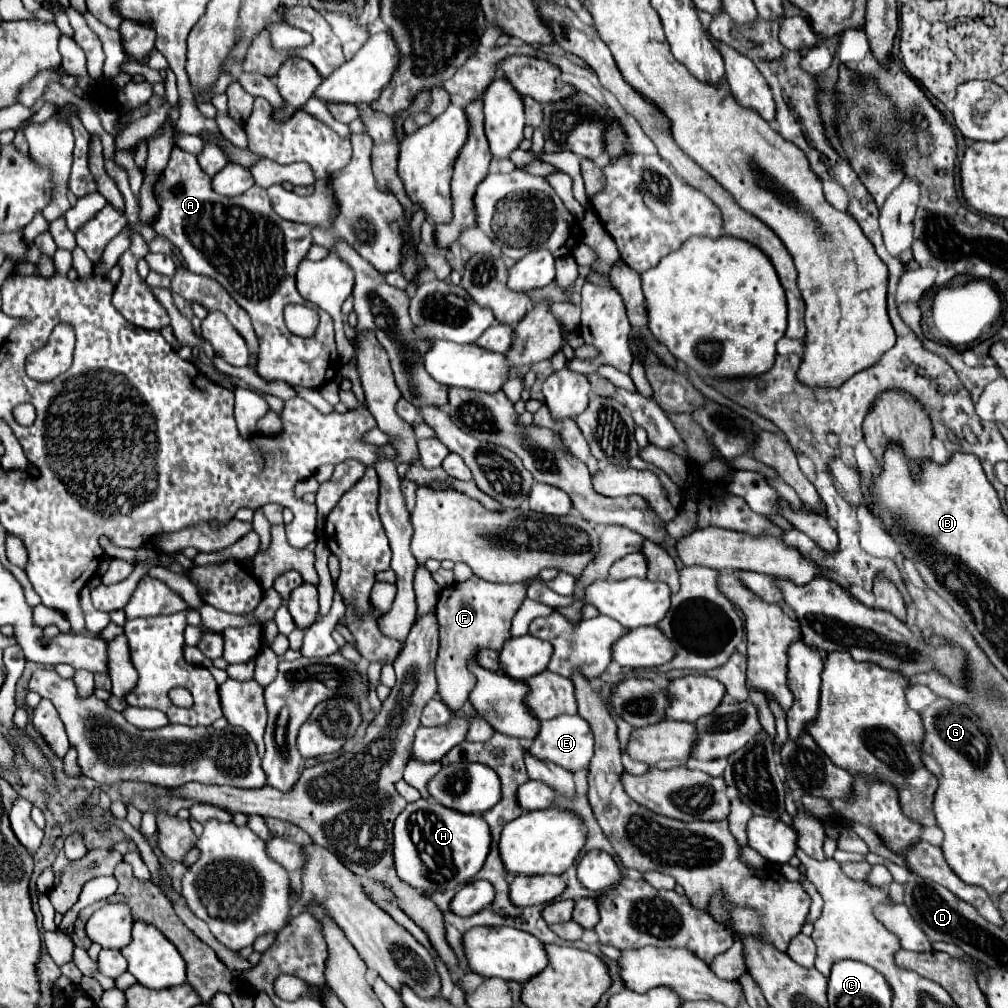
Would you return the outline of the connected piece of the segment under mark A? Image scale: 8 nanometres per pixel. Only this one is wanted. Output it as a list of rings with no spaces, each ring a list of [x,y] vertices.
[[[180,148],[172,150],[162,174],[158,204],[160,212],[152,228],[182,252],[190,272],[218,280],[248,312],[260,344],[258,376],[264,380],[282,380],[290,386],[320,388],[338,374],[340,358],[334,344],[332,318],[324,310],[318,310],[320,324],[308,338],[292,334],[282,318],[286,304],[308,306],[296,292],[294,274],[312,246],[312,224],[280,218],[272,210],[266,190],[260,186],[252,186],[236,198],[218,196],[212,188],[212,178],[200,168],[198,160]]]

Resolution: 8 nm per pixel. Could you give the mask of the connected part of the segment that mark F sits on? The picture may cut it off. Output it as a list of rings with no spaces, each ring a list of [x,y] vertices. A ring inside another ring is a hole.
[[[478,576],[468,578],[466,582],[454,584],[440,592],[436,606],[436,618],[440,626],[440,650],[436,658],[436,680],[438,696],[450,708],[458,712],[468,702],[468,696],[476,684],[476,676],[468,670],[468,664],[476,660],[476,654],[482,648],[500,650],[504,642],[512,636],[510,622],[516,610],[526,598],[526,584],[496,584],[484,582]]]

